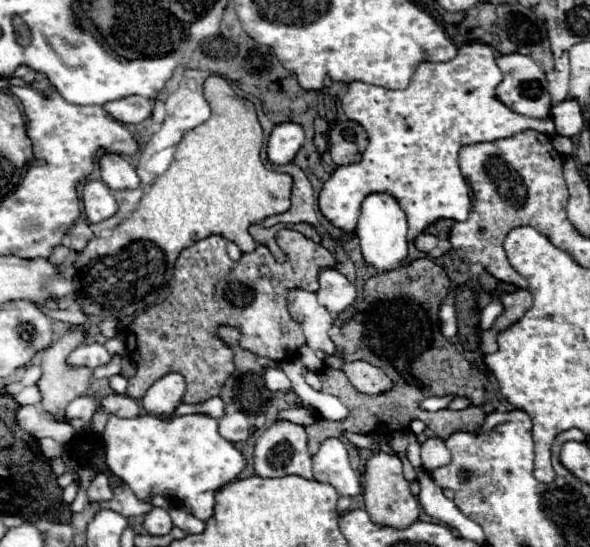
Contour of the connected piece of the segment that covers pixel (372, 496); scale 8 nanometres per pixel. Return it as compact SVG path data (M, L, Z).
M376 453L366 461L364 471L364 501L366 511L370 519L376 525L388 525L388 527L410 527L420 513L418 499L410 493L410 483L402 477L402 461L398 455L388 453Z

